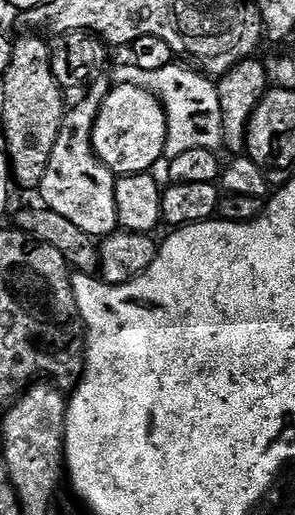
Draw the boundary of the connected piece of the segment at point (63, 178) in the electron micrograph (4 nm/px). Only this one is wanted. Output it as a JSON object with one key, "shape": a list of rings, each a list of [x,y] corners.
{"shape":[[[102,77],[95,78],[89,88],[90,96],[67,110],[60,137],[56,137],[56,146],[52,149],[50,168],[48,173],[44,173],[44,181],[40,188],[43,199],[41,202],[47,211],[60,213],[60,217],[72,221],[72,225],[77,225],[95,241],[101,241],[119,230],[114,192],[116,176],[113,171],[102,166],[92,145],[96,117],[108,90],[107,80],[105,81]]]}

